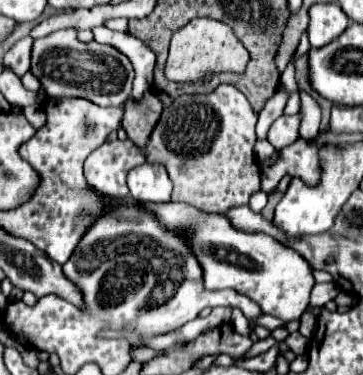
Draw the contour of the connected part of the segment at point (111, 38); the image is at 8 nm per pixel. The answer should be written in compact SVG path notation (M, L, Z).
M95 27L93 37L99 43L107 43L117 47L123 55L127 55L135 67L135 81L133 81L133 93L131 99L139 101L145 91L151 89L153 81L153 69L155 69L155 53L143 45L143 41L133 39L129 33L121 31L111 31L107 27Z

